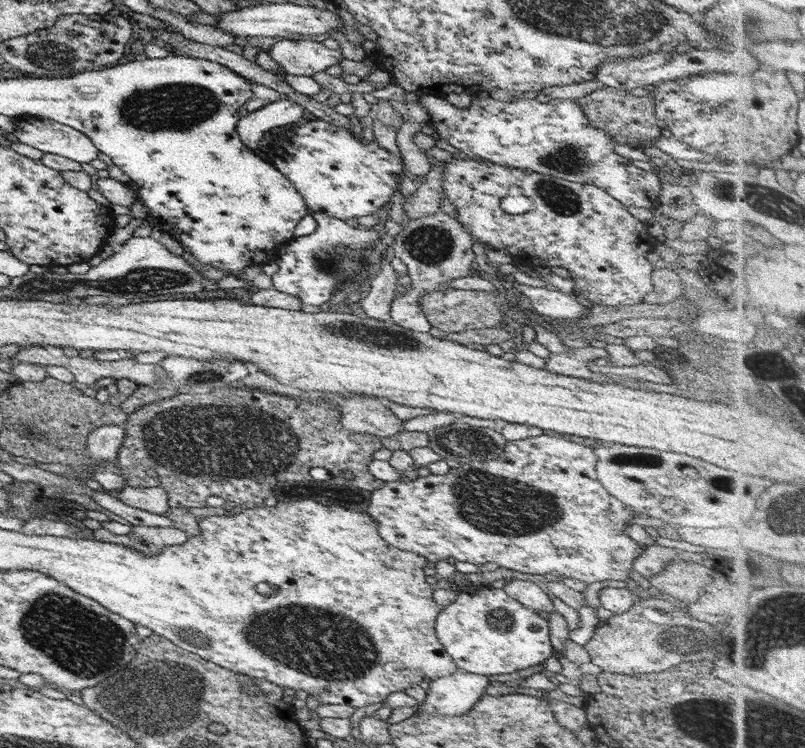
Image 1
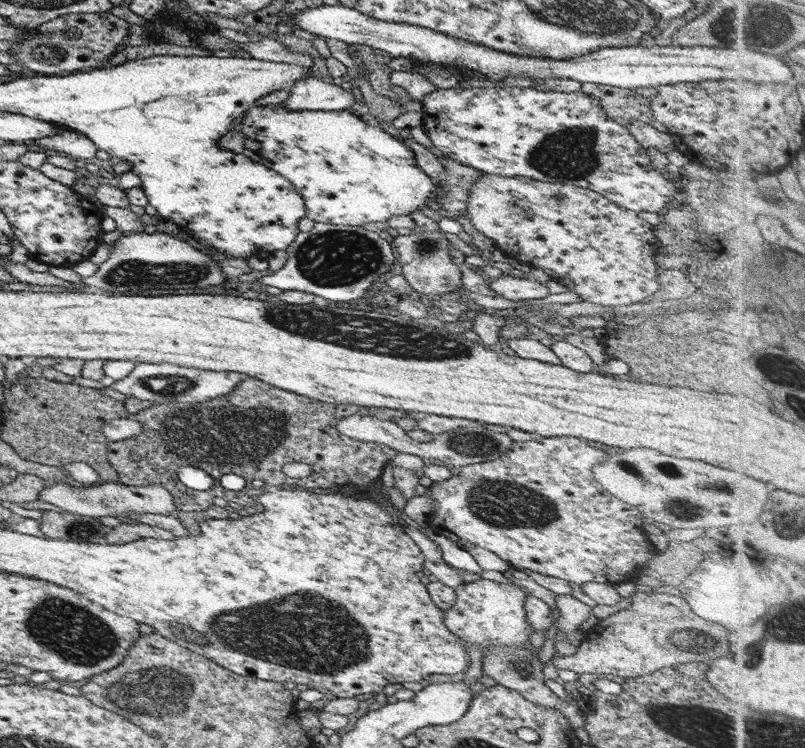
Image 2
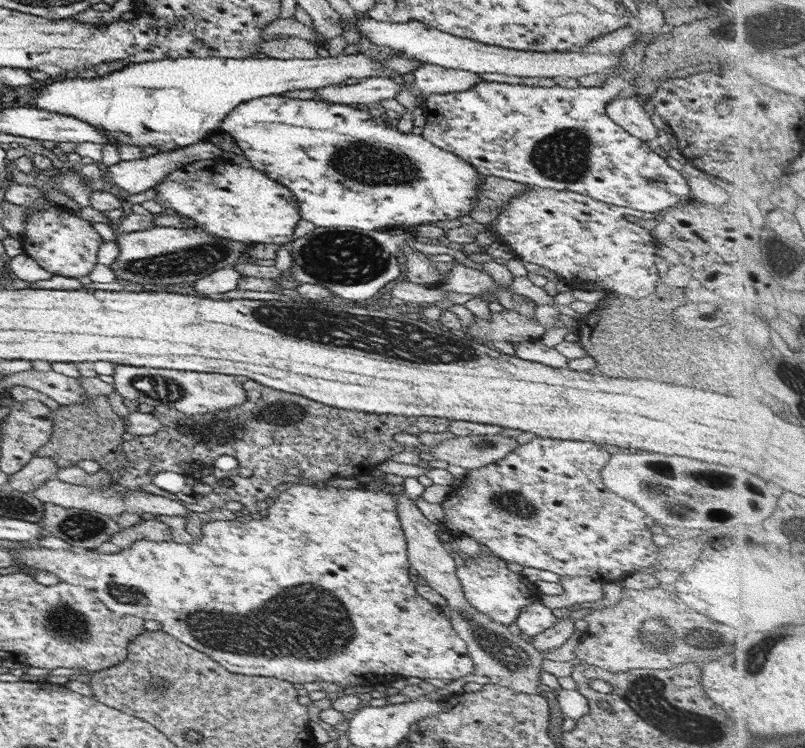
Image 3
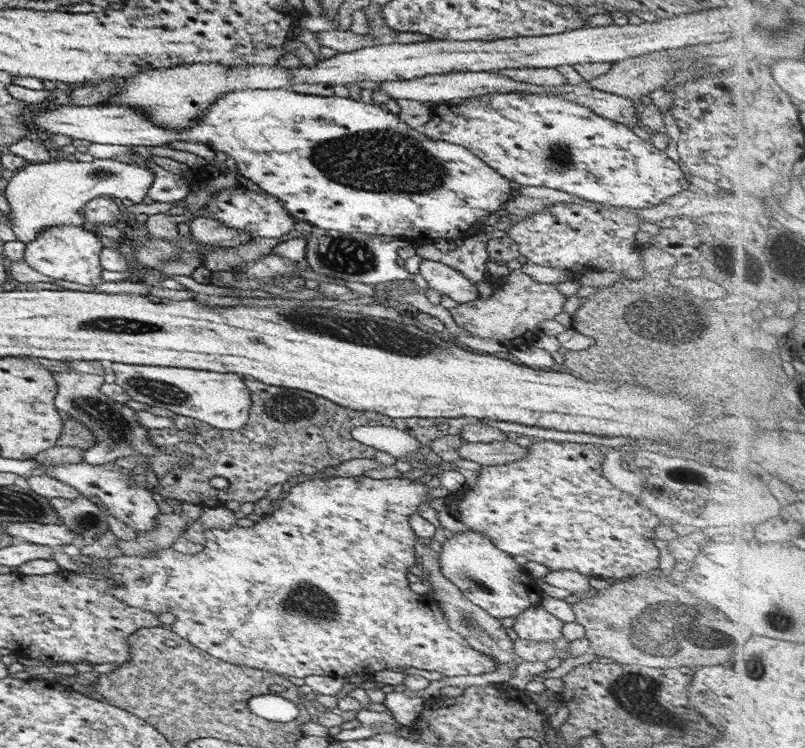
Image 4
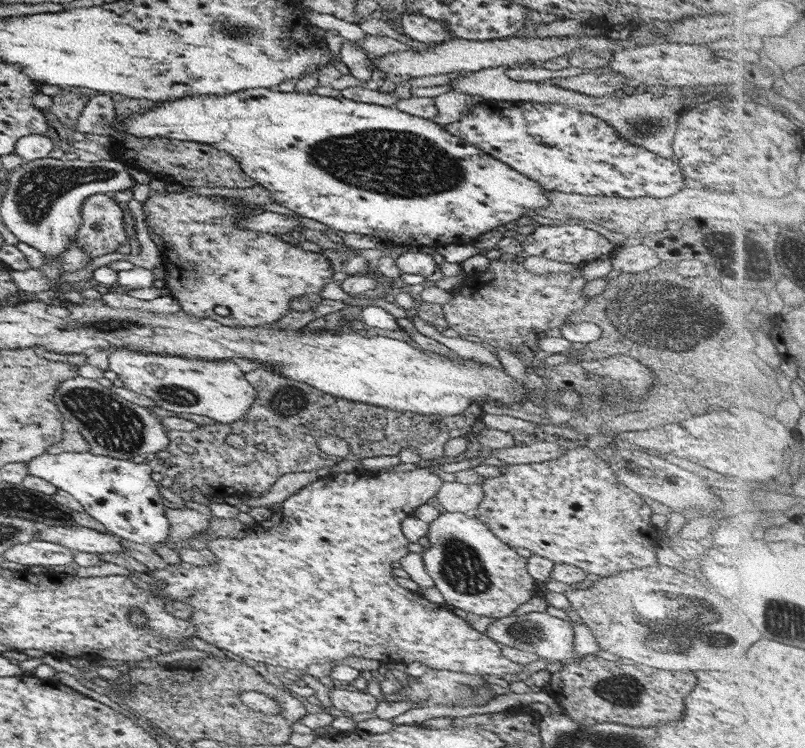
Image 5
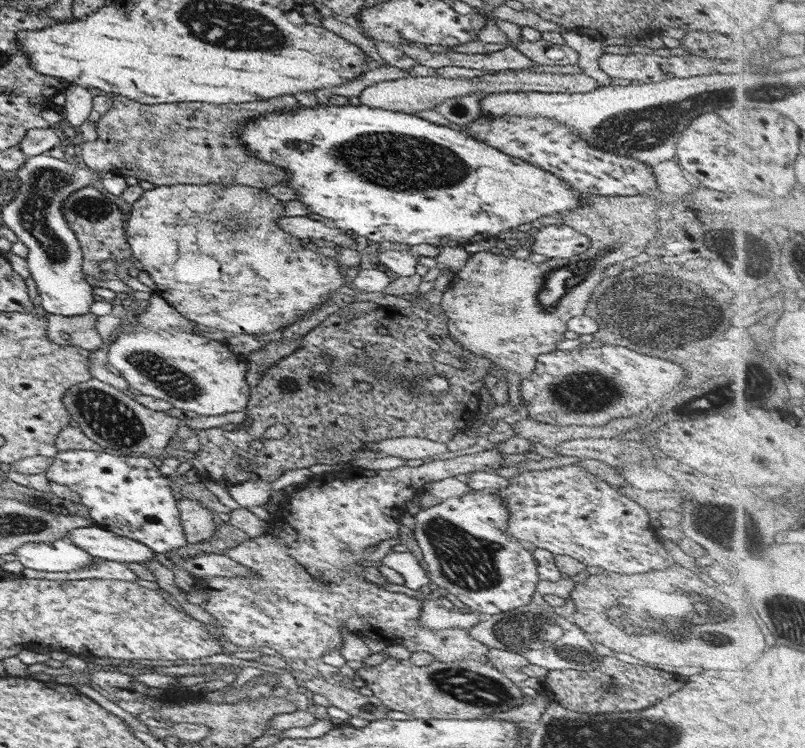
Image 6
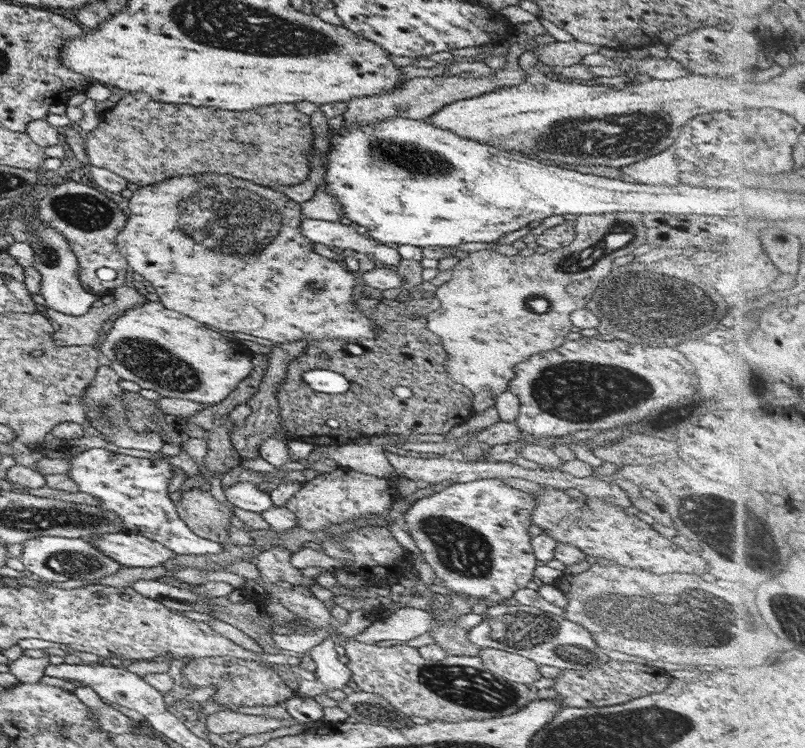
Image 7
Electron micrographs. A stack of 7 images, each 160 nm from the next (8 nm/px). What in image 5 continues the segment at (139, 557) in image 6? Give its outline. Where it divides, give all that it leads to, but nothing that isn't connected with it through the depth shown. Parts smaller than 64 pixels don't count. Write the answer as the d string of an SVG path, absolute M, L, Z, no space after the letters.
M51 526L36 532L36 539L53 544L60 544L71 551L89 554L111 554L125 552L117 537L110 533L97 532L83 526Z

